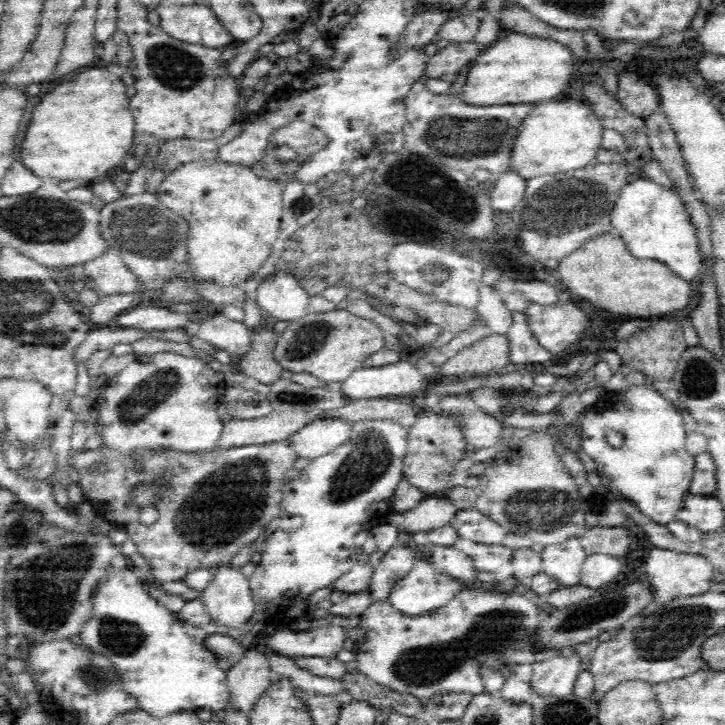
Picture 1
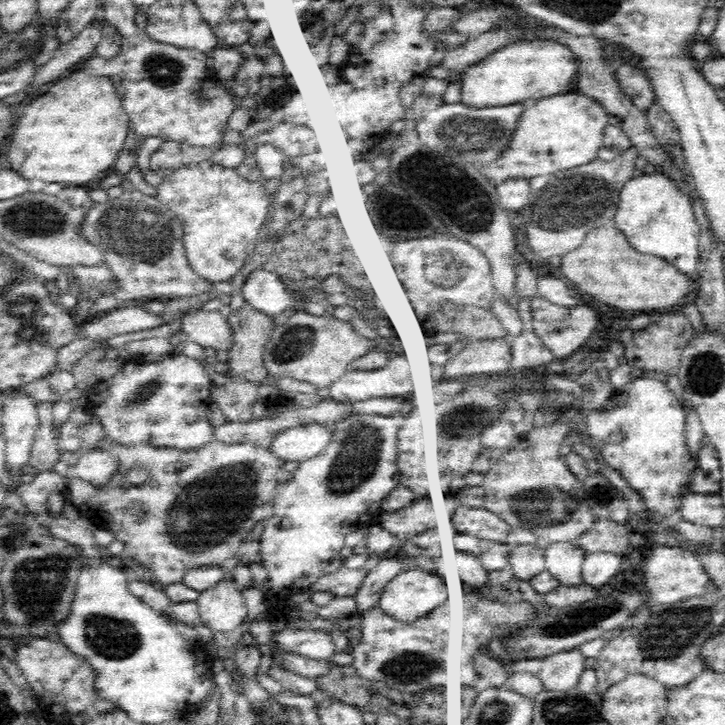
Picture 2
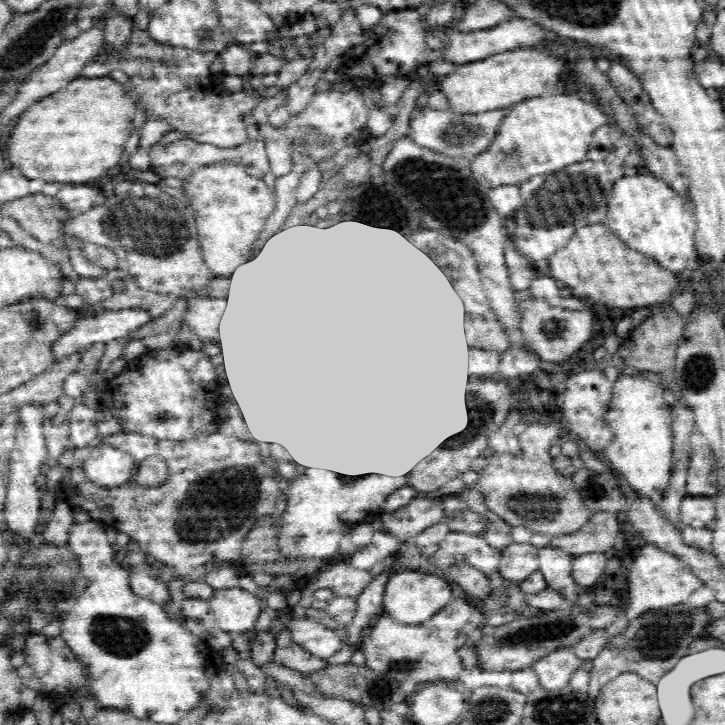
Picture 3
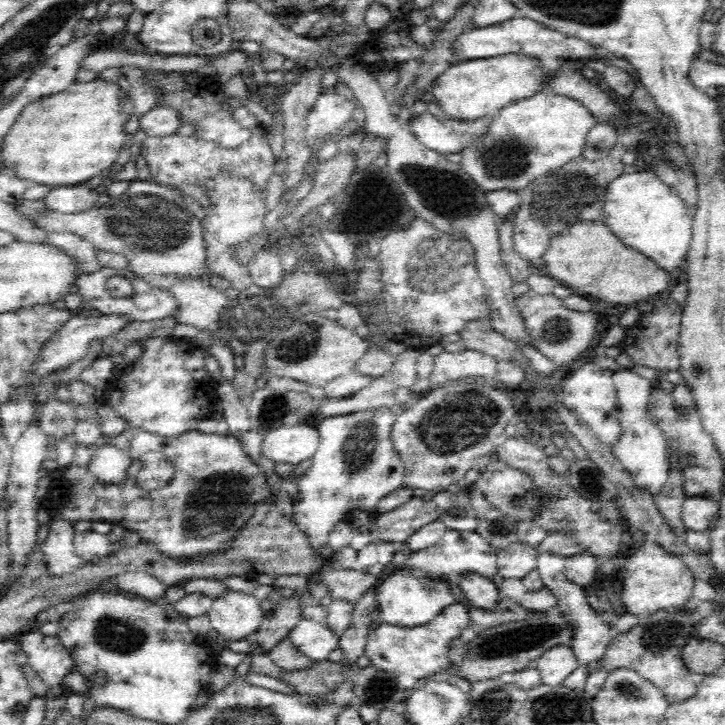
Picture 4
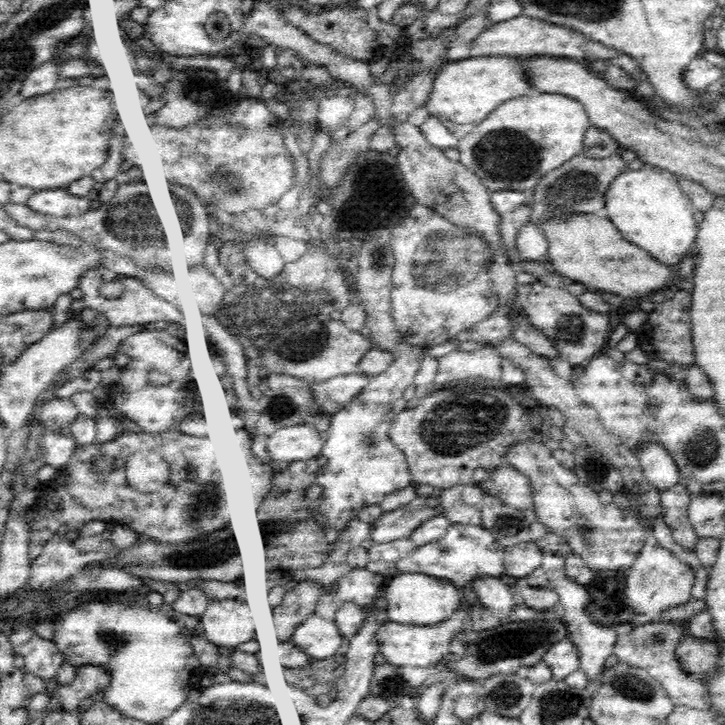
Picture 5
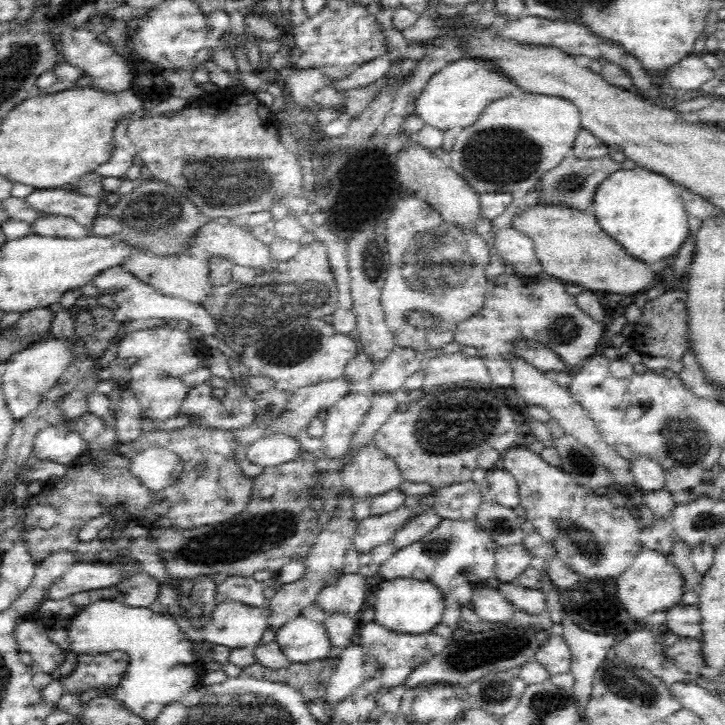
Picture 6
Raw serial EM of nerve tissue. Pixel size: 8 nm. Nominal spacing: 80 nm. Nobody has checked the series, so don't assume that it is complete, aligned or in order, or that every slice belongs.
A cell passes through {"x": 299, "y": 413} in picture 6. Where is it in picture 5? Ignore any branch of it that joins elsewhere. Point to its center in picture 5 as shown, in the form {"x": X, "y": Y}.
{"x": 340, "y": 391}

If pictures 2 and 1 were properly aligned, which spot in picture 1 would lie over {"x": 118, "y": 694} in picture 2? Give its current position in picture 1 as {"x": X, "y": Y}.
{"x": 126, "y": 692}

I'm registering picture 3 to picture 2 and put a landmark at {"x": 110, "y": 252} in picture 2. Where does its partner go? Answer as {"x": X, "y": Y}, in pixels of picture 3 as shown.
{"x": 118, "y": 250}

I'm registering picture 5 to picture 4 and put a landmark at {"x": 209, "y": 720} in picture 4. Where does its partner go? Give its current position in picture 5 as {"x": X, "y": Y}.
{"x": 203, "y": 722}

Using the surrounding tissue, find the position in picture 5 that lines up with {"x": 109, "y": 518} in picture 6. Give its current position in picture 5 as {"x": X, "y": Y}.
{"x": 103, "y": 520}

